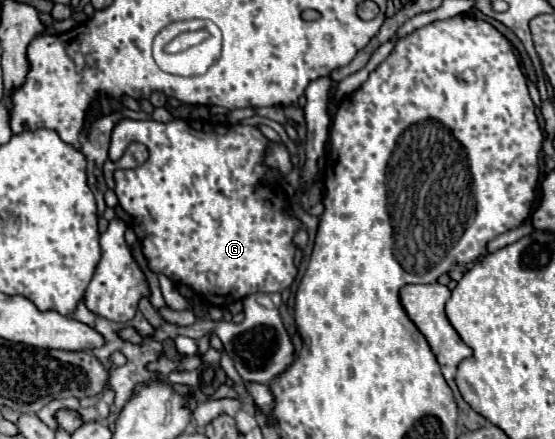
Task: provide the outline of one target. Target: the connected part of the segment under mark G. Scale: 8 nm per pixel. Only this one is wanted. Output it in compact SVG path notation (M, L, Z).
M122 119L116 123L116 127L112 129L112 143L110 143L110 161L118 161L124 153L124 149L128 147L128 141L140 141L148 147L148 161L136 169L118 169L114 171L114 179L116 186L114 191L120 199L122 209L134 219L134 233L138 235L138 239L142 241L144 247L144 255L148 259L148 265L154 273L164 273L166 277L170 277L172 281L180 281L190 285L196 293L206 295L208 299L216 301L218 307L228 307L230 303L244 299L246 295L252 293L274 293L274 291L284 291L292 285L292 281L296 279L296 265L294 265L294 251L296 247L292 245L292 237L294 233L300 229L300 219L286 219L286 193L282 189L272 189L268 185L260 185L260 177L266 173L266 167L262 165L264 161L264 153L266 153L266 143L268 139L256 129L256 126L250 126L243 123L235 125L221 125L220 133L218 131L194 131L184 119L172 119L168 123L160 123L154 119L148 121L134 121L134 119Z

